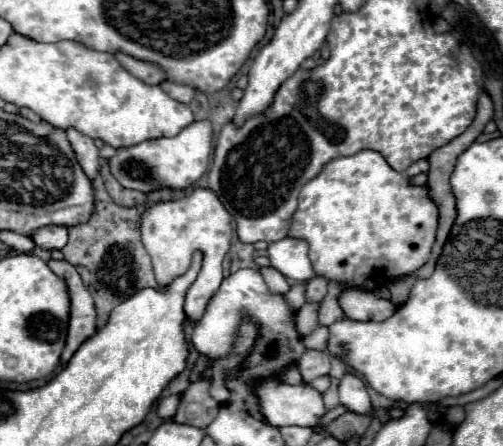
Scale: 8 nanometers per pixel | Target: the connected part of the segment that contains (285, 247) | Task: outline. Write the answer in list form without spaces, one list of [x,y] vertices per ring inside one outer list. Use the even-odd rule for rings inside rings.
[[[283,238],[269,244],[269,260],[275,270],[295,282],[307,282],[315,276],[307,258],[307,242],[297,238]]]

